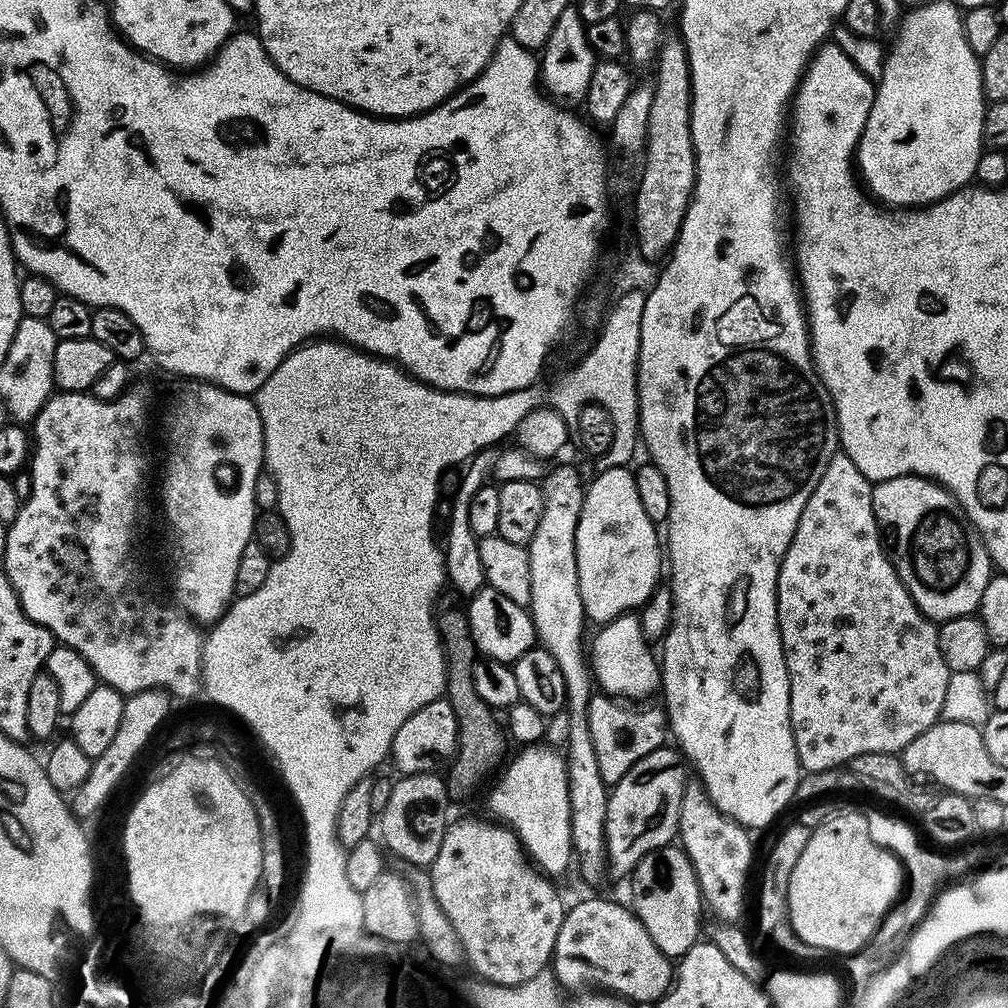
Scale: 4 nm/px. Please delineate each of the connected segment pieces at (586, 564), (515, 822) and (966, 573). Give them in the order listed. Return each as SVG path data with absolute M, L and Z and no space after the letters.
M631 467L612 468L597 471L597 476L590 480L587 485L584 501L582 502L582 514L578 518L578 530L576 531L576 565L578 566L578 586L582 594L582 606L584 615L591 621L597 620L597 625L603 626L608 621L618 619L624 613L635 613L643 608L644 603L651 598L656 591L660 580L660 560L662 564L662 536L658 533L657 525L652 523L650 518L646 518L646 510L642 510L642 501L638 499L638 486L636 485L636 474Z
M524 746L520 753L507 761L506 767L499 773L500 781L488 792L487 815L515 832L520 844L528 853L529 860L549 878L557 878L574 864L572 851L572 823L570 822L570 790L568 789L568 765L565 757L555 747Z
M899 476L879 481L873 487L872 501L876 522L880 525L892 564L920 611L933 622L973 615L982 602L986 582L990 582L994 575L994 565L984 539L980 537L980 531L968 521L968 516L952 493L927 476Z

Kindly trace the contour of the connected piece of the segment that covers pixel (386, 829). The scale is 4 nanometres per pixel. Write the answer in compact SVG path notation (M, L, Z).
M436 772L426 774L401 775L400 781L388 792L388 801L384 809L378 812L379 839L383 847L394 855L401 856L408 866L430 866L438 858L442 838L450 823L448 804L450 797L448 786L443 775Z

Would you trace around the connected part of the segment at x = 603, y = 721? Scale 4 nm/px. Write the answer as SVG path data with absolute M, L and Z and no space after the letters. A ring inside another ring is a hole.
M605 694L593 695L592 701L590 702L590 706L588 707L590 738L594 738L594 754L598 754L598 770L602 773L605 784L609 786L617 784L622 778L622 774L626 774L626 770L630 770L630 766L634 766L634 762L646 758L646 754L650 754L654 750L665 747L666 713L663 707L642 707L646 706L637 706L632 702L621 702L614 696Z

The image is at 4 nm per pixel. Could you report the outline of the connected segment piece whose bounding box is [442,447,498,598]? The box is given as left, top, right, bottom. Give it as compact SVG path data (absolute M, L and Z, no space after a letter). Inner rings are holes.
M495 447L484 448L481 452L477 452L465 465L463 469L465 472L456 494L450 500L452 505L451 514L446 520L446 524L448 524L448 545L443 545L442 548L444 574L450 588L452 584L451 591L461 598L471 598L476 592L480 592L486 587L482 561L476 545L478 537L474 534L474 530L470 530L470 518L467 512L470 511L471 500L478 494L481 486L493 479L497 455L498 452Z

